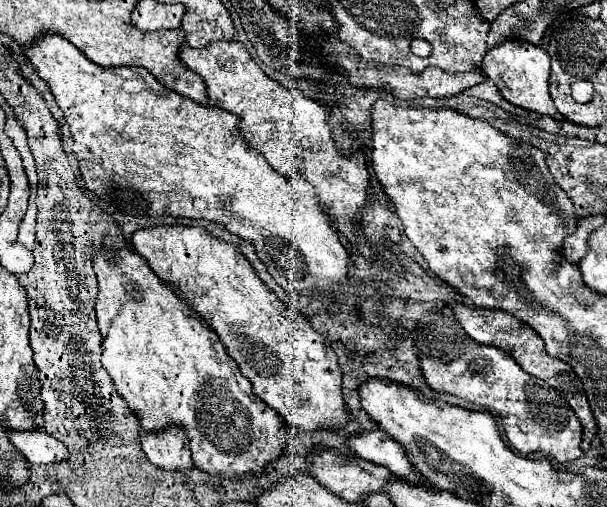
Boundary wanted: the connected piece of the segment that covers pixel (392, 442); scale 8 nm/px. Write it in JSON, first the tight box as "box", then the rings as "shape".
{"box":[348,429,422,485],"shape":[[[380,429],[366,431],[358,437],[350,437],[348,445],[356,457],[382,465],[382,467],[390,469],[396,477],[402,477],[404,481],[408,481],[412,485],[422,483],[422,475],[406,459],[404,447],[396,439],[392,439],[388,433],[384,433]]]}

